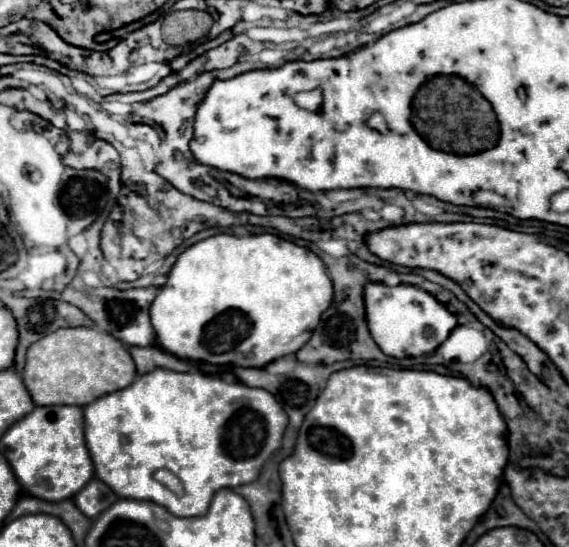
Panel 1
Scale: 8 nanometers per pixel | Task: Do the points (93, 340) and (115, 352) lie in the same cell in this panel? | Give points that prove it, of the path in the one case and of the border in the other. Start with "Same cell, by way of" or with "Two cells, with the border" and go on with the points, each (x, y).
Same cell, by way of (111, 346)

